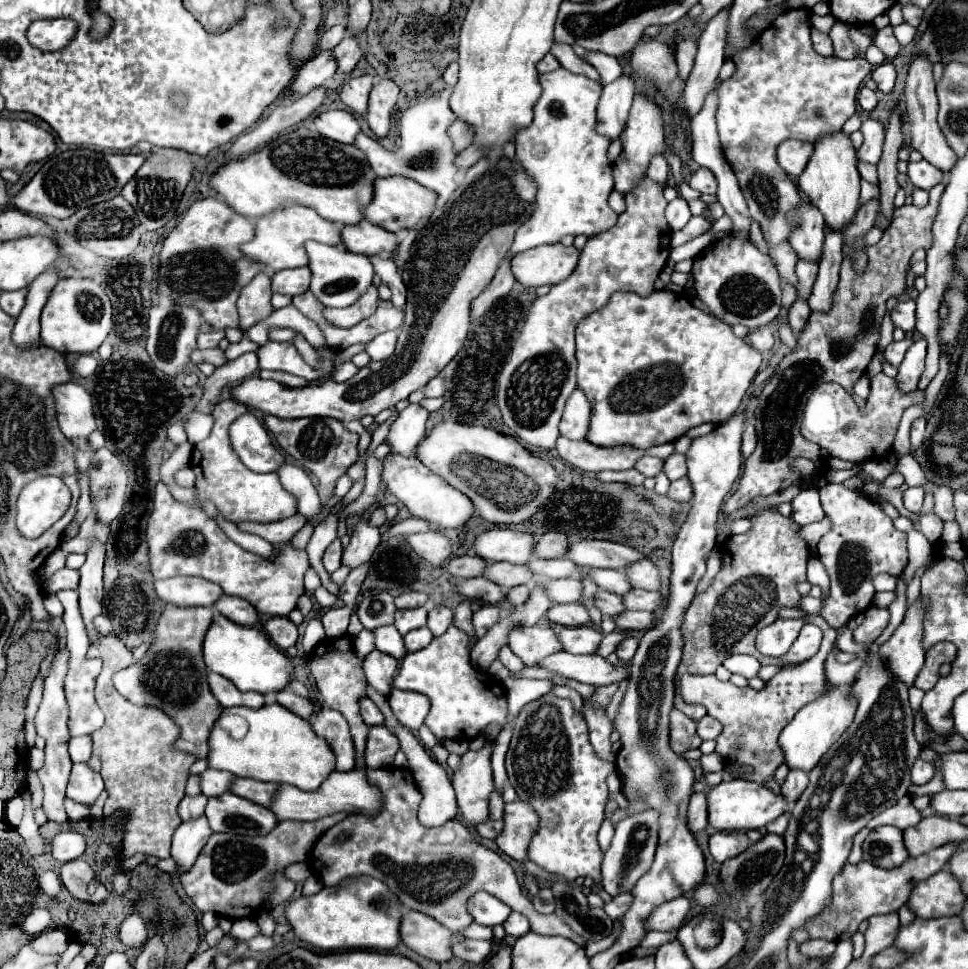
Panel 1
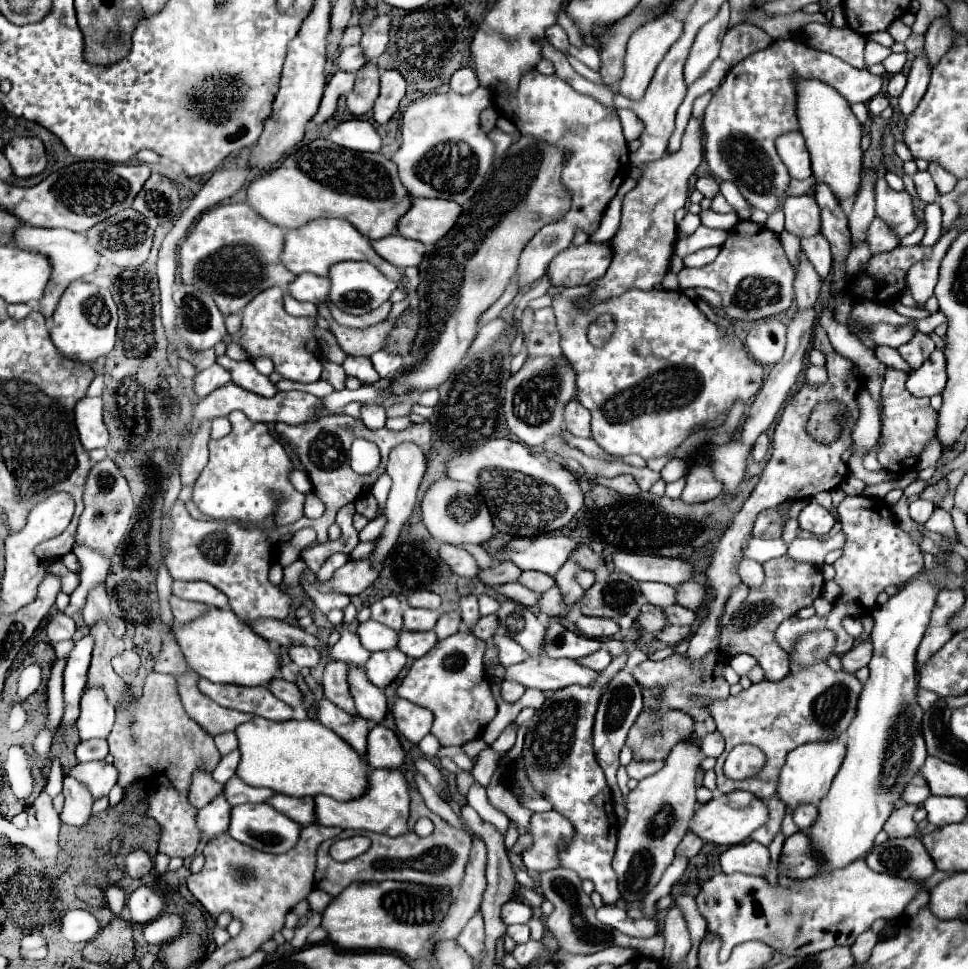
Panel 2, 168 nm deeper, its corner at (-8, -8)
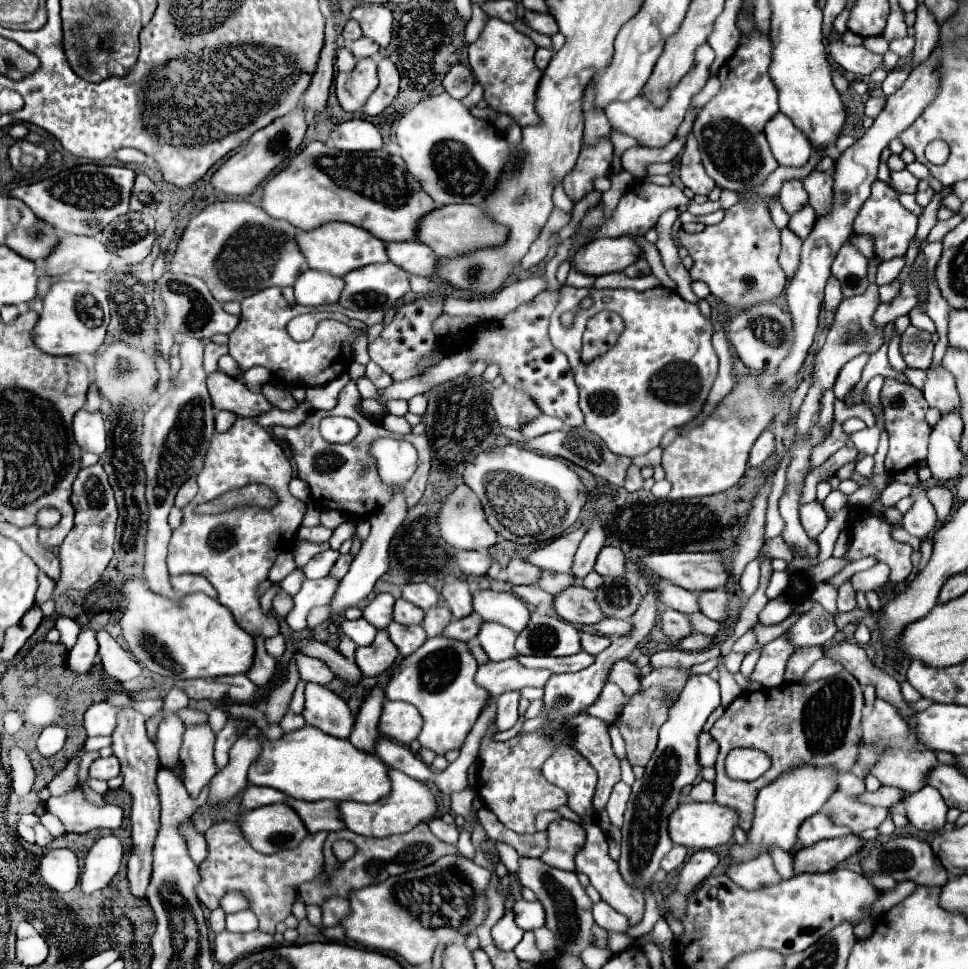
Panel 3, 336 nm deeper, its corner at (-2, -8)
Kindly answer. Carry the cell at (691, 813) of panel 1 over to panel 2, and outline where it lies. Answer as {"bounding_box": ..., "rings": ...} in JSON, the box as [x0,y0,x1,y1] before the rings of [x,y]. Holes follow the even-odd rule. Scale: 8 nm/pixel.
{"bounding_box":[677,831,703,859],"rings":[[[687,831],[685,839],[677,847],[677,853],[681,853],[681,855],[691,859],[691,857],[695,857],[701,851],[701,847],[703,847],[703,841],[699,839],[699,835],[693,835],[691,831]]]}

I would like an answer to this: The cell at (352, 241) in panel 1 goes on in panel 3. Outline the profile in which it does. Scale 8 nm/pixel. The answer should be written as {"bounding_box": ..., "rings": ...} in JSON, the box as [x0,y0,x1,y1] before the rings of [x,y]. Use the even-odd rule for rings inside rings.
{"bounding_box":[387,241,439,277],"rings":[[[405,241],[405,243],[387,243],[389,261],[397,263],[411,275],[431,277],[439,267],[439,257],[421,241]]]}

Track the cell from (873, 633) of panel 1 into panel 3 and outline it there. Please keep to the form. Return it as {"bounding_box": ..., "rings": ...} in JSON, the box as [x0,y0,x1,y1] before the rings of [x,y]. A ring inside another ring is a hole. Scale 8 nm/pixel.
{"bounding_box":[801,659,843,685],"rings":[[[819,659],[819,661],[815,661],[813,665],[811,665],[811,669],[801,677],[801,685],[811,685],[811,683],[815,683],[815,681],[819,681],[819,679],[825,679],[825,677],[831,677],[831,675],[835,675],[835,673],[839,673],[839,671],[843,671],[843,667],[841,667],[841,663],[837,663],[837,661],[831,661],[831,659]]]}

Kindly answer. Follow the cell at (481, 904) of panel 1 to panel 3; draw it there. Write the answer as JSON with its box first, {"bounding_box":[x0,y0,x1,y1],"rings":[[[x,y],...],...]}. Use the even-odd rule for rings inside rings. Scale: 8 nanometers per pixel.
{"bounding_box":[513,899,545,931],"rings":[[[519,899],[519,901],[515,901],[513,911],[515,911],[515,923],[523,931],[533,931],[533,929],[539,929],[545,925],[545,911],[539,901]]]}

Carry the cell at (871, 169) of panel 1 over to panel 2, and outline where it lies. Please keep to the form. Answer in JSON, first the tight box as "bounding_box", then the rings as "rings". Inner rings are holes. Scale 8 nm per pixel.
{"bounding_box":[875,179,917,237],"rings":[[[885,179],[877,181],[875,187],[875,195],[877,195],[877,217],[881,217],[883,221],[887,221],[895,233],[899,237],[905,237],[907,233],[911,233],[917,227],[917,219],[913,215],[913,207],[911,207],[911,197],[907,191],[893,191]]]}

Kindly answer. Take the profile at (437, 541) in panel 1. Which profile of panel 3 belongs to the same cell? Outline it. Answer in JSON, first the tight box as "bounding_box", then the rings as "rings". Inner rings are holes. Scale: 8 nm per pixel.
{"bounding_box":[455,551,493,577],"rings":[[[457,551],[455,559],[465,575],[477,575],[477,577],[483,577],[493,563],[489,551]]]}

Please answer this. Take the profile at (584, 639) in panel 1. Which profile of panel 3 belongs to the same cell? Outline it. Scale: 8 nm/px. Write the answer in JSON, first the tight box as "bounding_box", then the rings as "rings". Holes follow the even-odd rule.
{"bounding_box":[517,613,581,655],"rings":[[[533,613],[527,627],[517,635],[519,655],[573,655],[581,649],[579,631],[559,617]]]}

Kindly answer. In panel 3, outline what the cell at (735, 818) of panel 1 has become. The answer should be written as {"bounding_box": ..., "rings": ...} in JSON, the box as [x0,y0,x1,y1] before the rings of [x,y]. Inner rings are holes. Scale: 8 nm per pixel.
{"bounding_box":[669,801,737,849],"rings":[[[715,801],[711,803],[685,803],[679,805],[669,819],[669,835],[671,841],[683,847],[693,847],[693,849],[715,849],[719,845],[713,843],[729,843],[733,837],[733,827],[737,825],[737,815],[733,809],[723,807]]]}

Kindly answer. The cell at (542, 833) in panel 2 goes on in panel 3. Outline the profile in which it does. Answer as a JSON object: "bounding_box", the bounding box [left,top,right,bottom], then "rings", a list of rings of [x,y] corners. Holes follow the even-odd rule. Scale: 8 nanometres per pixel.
{"bounding_box":[541,819,585,871],"rings":[[[559,819],[549,825],[547,833],[549,849],[541,855],[541,861],[563,871],[575,871],[575,855],[585,843],[583,827],[569,819]]]}

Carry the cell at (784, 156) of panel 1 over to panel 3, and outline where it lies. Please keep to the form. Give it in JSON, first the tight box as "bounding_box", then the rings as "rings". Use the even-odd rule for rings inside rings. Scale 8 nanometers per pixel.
{"bounding_box":[765,113,813,167],"rings":[[[777,113],[765,125],[765,137],[779,165],[801,167],[813,153],[811,141],[803,137],[803,131],[799,131],[793,121],[783,113]]]}

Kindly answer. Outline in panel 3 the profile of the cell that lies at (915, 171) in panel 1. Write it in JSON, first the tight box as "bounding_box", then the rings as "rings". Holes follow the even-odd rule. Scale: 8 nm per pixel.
{"bounding_box":[889,169,919,193],"rings":[[[903,169],[903,171],[891,171],[889,183],[899,193],[915,193],[915,187],[917,187],[919,181],[907,169]]]}

